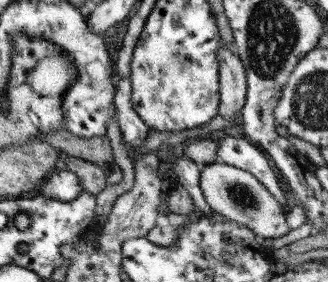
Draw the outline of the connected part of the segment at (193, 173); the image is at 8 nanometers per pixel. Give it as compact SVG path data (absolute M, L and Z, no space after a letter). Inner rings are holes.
M178 155L172 161L174 174L177 179L177 186L181 186L194 202L194 207L200 211L202 217L210 217L213 212L206 205L204 197L199 188L200 169L190 162L188 158L180 158Z

